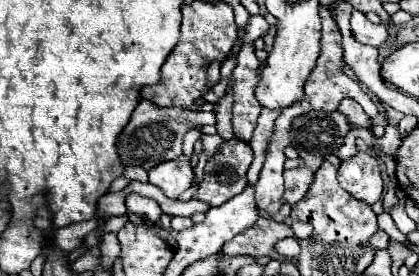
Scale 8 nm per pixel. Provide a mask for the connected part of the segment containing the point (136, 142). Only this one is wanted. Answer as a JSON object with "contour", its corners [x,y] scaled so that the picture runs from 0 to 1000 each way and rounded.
{"contour":[[[337,362],[317,399],[308,449],[294,464],[289,493],[279,500],[279,551],[298,601],[337,601],[356,623],[365,601],[432,565],[437,558],[432,522],[442,478],[484,449],[513,449],[513,413],[456,406],[442,391],[375,391],[370,377],[356,377],[356,362]]]}

